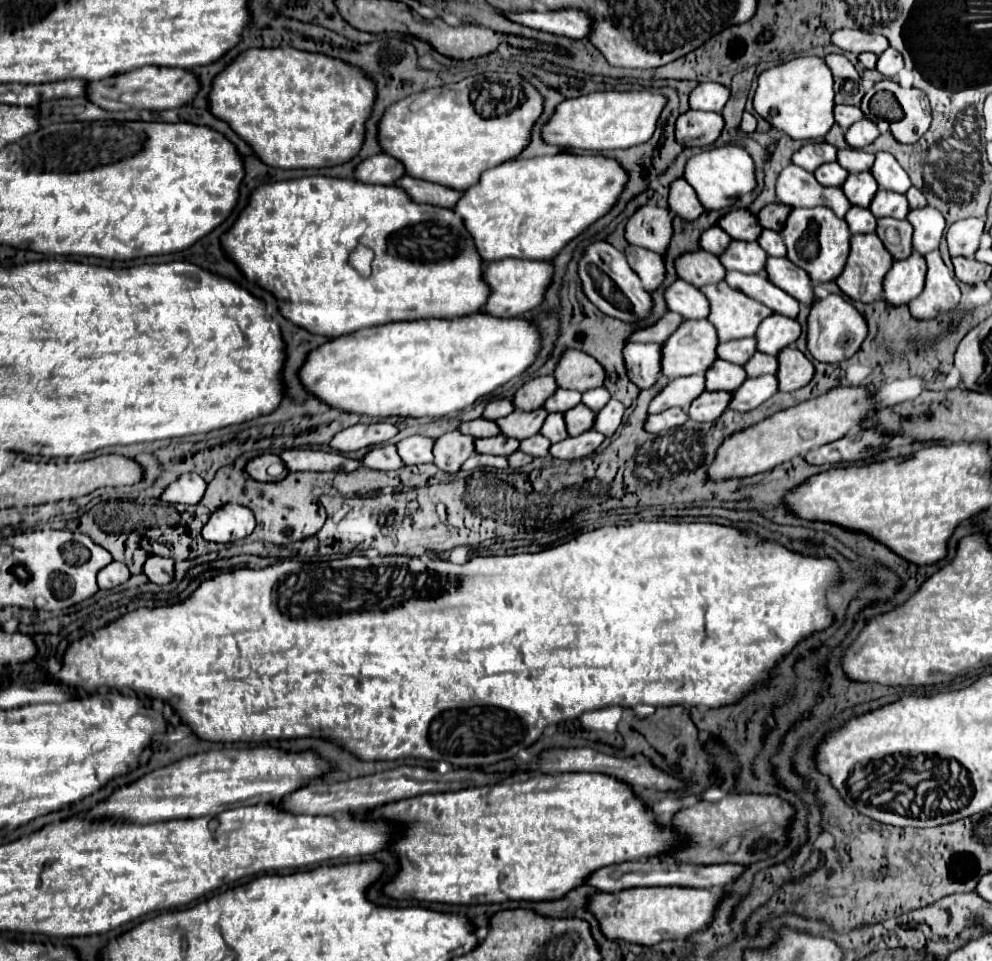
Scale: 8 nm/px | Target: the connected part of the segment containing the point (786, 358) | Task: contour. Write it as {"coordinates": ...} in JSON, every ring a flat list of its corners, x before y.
{"coordinates":[[794,345,778,353,778,391,796,391,814,377,814,365]]}

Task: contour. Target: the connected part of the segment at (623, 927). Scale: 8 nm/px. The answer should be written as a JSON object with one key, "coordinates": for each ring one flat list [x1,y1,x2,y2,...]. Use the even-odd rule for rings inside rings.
{"coordinates":[[634,887,618,893,590,893,586,909,596,917,606,939,622,939,634,945,656,945,674,935,686,939,688,935,706,928,714,919,714,909,722,895,722,891,710,893,686,887]]}

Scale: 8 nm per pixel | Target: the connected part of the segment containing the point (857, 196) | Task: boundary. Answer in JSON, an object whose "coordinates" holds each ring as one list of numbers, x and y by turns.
{"coordinates":[[868,171,866,173,850,173,846,177,846,181,842,183,842,191,850,199,852,205,868,207,878,191,878,185,876,185,872,173,868,173]]}

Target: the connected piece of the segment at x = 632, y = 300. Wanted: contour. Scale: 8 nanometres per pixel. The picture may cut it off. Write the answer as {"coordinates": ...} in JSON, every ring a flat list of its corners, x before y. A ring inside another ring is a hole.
{"coordinates":[[594,241,586,247,578,261,578,277,582,281,584,295,606,315,622,319,626,323,636,323,644,319,650,309,652,301,646,289,642,289,638,275,630,269,622,251,612,247,606,241]]}

